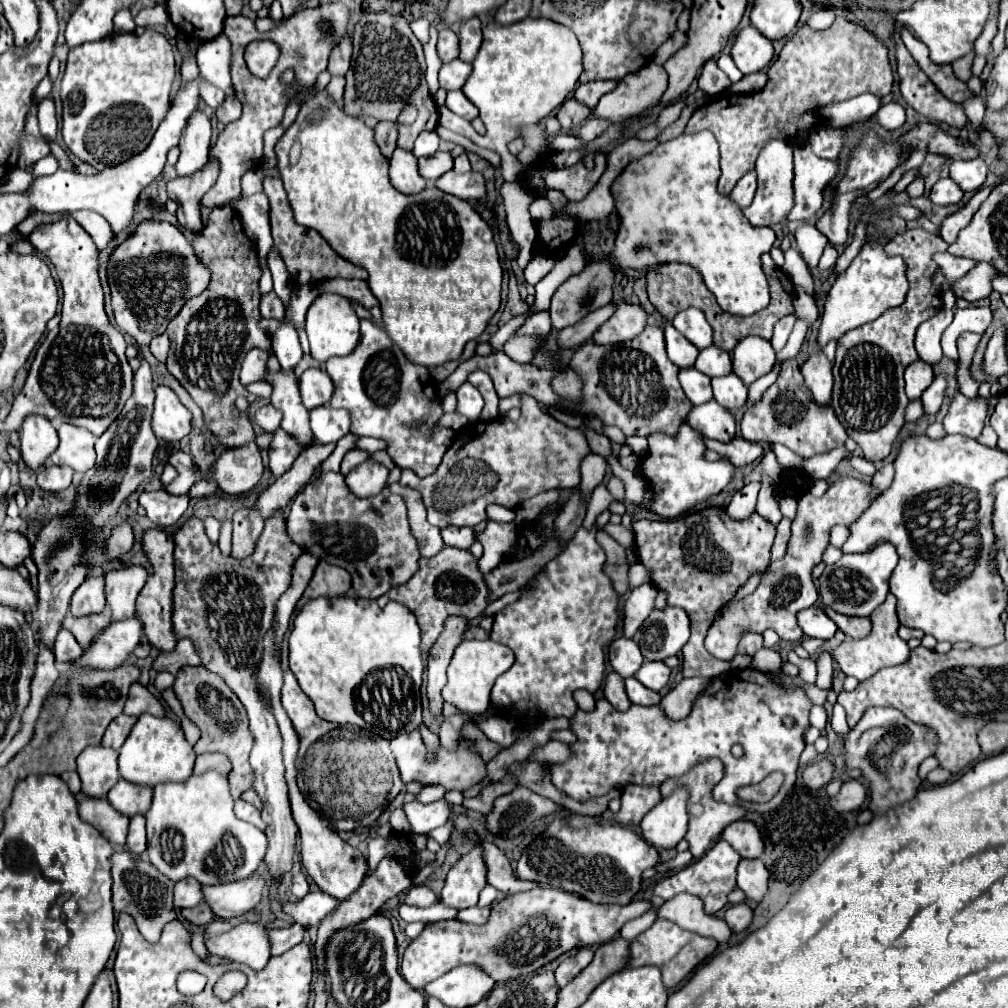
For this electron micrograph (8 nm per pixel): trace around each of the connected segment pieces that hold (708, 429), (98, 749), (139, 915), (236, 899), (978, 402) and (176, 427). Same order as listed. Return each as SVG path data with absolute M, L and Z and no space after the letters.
M716 400L694 406L686 422L694 430L702 432L706 438L712 438L718 442L730 442L736 432L734 416L724 406L720 406Z
M88 746L78 756L78 774L82 792L92 798L104 798L108 790L120 780L118 752L104 746Z
M116 850L112 856L112 904L116 914L130 914L140 930L140 934L148 942L156 942L164 924L176 920L176 908L172 904L172 888L174 882L164 878L150 862L144 862L140 856L132 856L130 852Z
M252 874L250 878L236 880L220 886L204 886L204 900L218 918L232 918L254 910L264 894L266 880L262 874Z
M956 392L950 410L944 418L944 430L946 434L962 434L976 440L982 434L986 412L988 412L988 400L980 396L976 400L970 400L964 394Z
M156 386L152 430L164 442L178 442L190 434L192 414L168 386Z

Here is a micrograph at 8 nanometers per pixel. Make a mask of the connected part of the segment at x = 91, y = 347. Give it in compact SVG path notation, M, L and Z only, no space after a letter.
M62 214L62 218L56 222L40 224L28 236L28 240L38 252L46 254L46 258L56 266L56 270L62 276L62 322L56 334L54 330L50 330L46 334L46 342L40 344L32 368L28 372L26 384L22 392L14 398L12 410L4 420L4 430L12 432L16 428L22 428L22 418L26 418L28 414L42 414L52 422L68 422L74 426L82 426L88 428L94 436L100 436L118 418L120 410L124 408L124 402L132 394L132 368L124 356L124 336L110 324L104 312L104 292L98 276L98 248L90 234L70 214Z

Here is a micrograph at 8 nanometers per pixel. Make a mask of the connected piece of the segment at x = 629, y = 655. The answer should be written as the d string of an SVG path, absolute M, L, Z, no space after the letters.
M630 638L614 640L608 650L608 660L610 660L610 666L622 678L634 676L640 670L640 666L644 664L644 658L640 656L640 648L636 648L636 642Z

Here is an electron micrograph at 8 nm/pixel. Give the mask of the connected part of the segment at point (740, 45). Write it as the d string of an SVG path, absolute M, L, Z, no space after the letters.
M746 26L736 36L730 56L742 74L752 74L764 70L770 64L774 50L766 36L762 36L754 26Z

